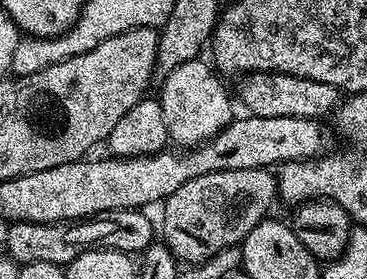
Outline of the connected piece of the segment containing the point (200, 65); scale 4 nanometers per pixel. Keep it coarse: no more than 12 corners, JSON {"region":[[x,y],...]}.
{"region":[[181,63],[158,94],[167,136],[194,147],[233,120],[224,78]]}

